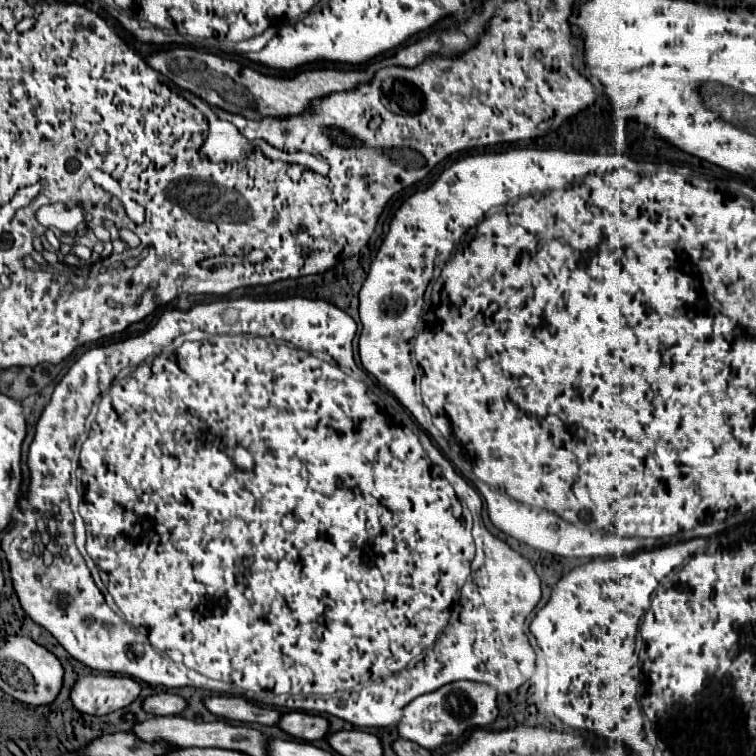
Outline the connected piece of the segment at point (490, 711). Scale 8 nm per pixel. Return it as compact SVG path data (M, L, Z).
M451 682L431 694L415 698L405 710L403 720L399 722L401 738L423 744L429 750L435 750L447 742L459 742L473 728L485 728L493 724L499 716L497 692L487 684L477 682Z

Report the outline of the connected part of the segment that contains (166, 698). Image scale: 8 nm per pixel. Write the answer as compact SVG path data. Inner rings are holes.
M163 692L163 694L155 694L155 696L149 696L145 698L143 702L143 708L155 716L175 716L175 714L181 714L185 708L187 708L187 700L183 696L177 696L177 694L169 694L169 692Z

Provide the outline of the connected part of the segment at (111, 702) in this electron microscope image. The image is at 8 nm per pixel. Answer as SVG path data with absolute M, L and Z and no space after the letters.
M83 676L73 686L71 700L81 712L103 716L133 704L141 690L141 684L129 676Z

